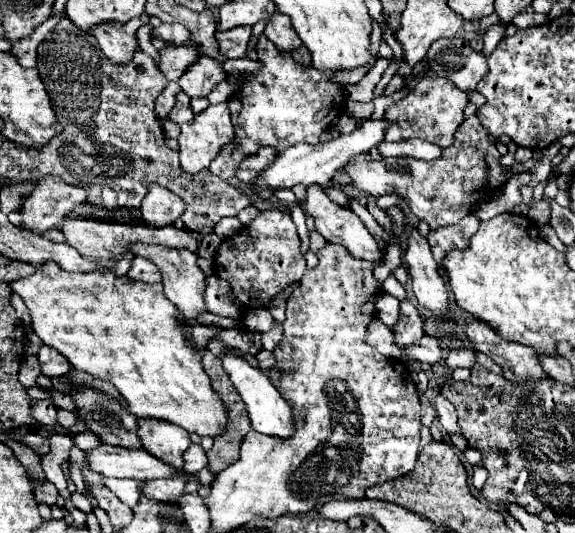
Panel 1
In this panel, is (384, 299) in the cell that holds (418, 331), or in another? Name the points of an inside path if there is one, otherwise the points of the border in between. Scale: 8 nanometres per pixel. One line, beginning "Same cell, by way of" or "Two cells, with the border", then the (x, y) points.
Two cells, with the border (393, 330), (393, 326), (396, 326), (399, 320), (398, 303)

